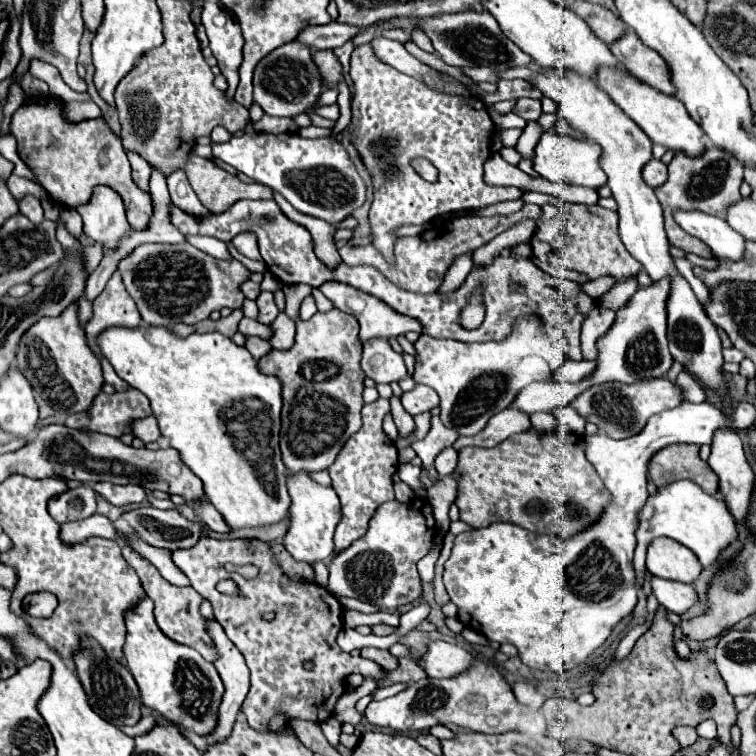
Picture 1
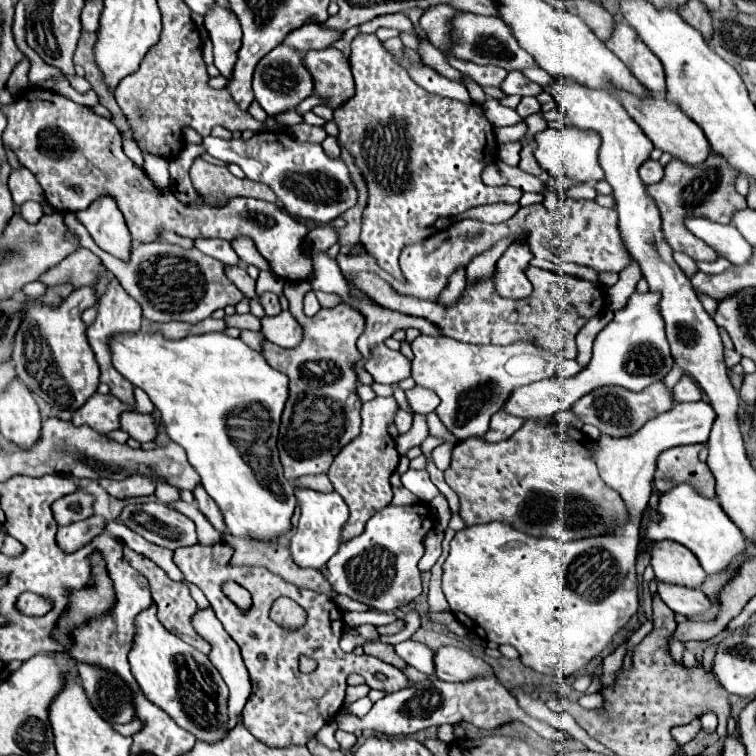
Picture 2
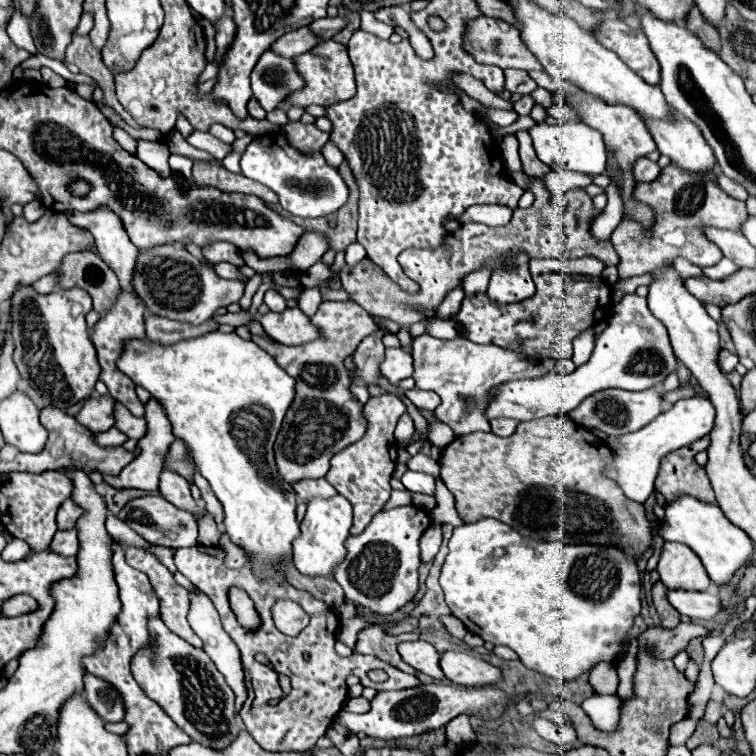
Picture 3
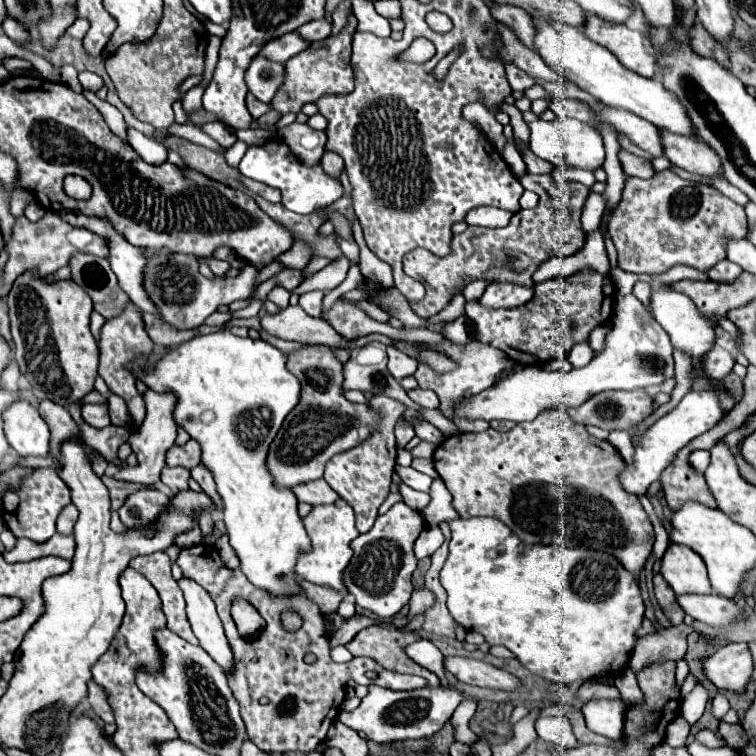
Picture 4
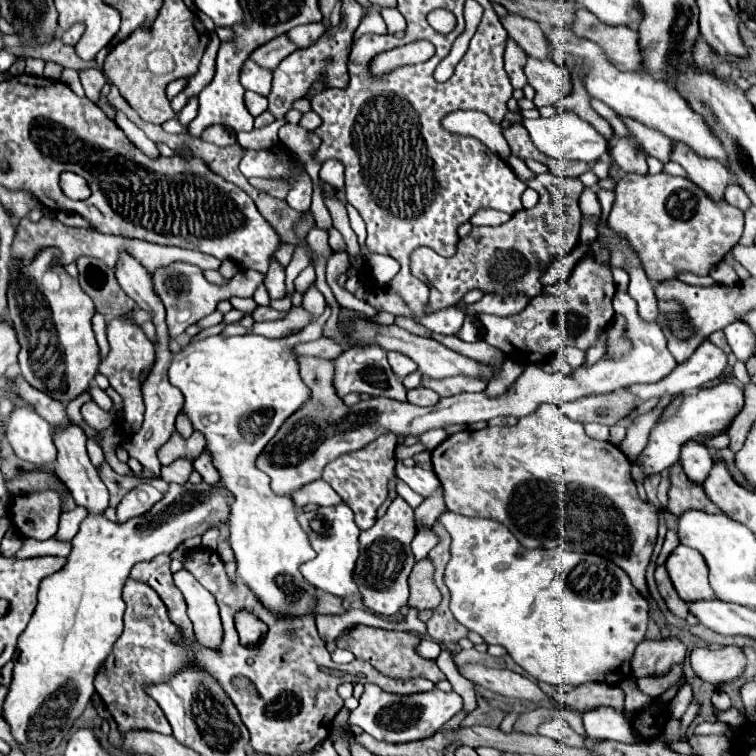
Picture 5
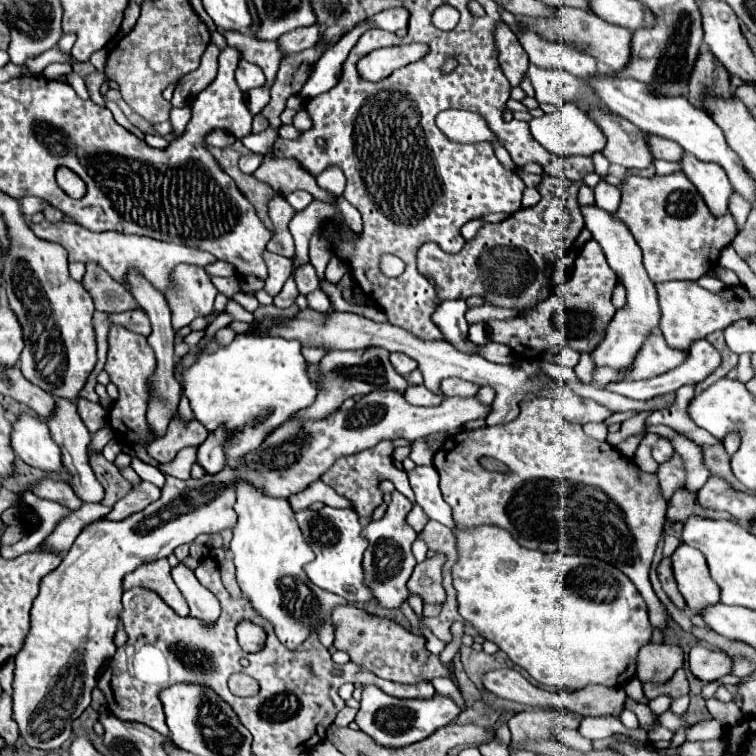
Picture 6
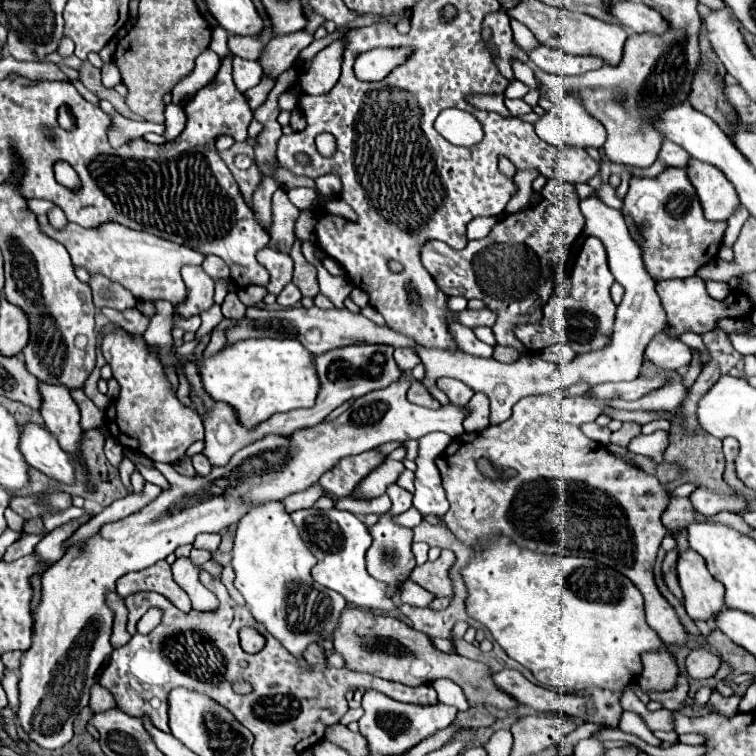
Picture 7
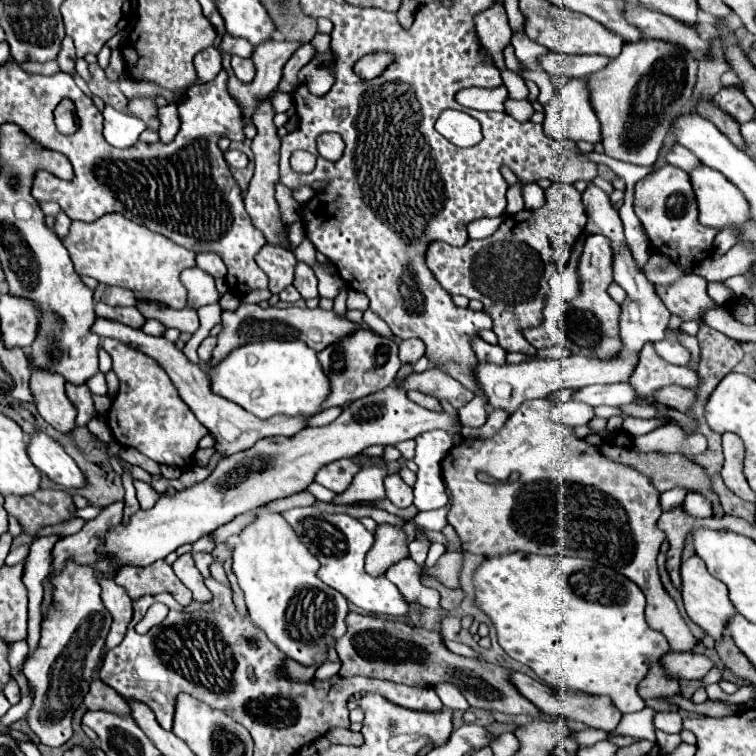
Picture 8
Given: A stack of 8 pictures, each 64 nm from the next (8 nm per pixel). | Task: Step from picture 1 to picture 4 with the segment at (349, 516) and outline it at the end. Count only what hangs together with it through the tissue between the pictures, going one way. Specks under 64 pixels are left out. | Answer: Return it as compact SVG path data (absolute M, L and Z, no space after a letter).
M372 396L372 400L368 404L382 416L378 428L356 448L350 448L342 454L332 456L330 462L326 464L326 472L324 472L324 480L340 494L340 498L344 498L354 508L356 530L360 534L364 534L372 528L372 524L378 516L378 509L390 492L394 464L396 464L394 426L398 422L398 418L406 412L406 406L402 402L390 400L388 396Z

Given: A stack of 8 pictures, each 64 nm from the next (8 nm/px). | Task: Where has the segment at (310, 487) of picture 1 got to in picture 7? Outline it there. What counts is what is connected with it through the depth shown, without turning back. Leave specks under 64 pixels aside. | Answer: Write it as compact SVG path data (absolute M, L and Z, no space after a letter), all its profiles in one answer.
M306 508L306 510L296 510L290 516L294 524L298 526L302 540L308 544L312 554L318 558L316 566L312 568L312 578L320 586L342 594L348 604L354 604L358 608L386 610L386 612L396 610L394 600L386 596L384 584L380 584L378 580L372 580L372 576L366 572L364 554L372 544L372 536L368 534L360 518L356 518L350 512L338 510L338 508L330 508L330 510Z

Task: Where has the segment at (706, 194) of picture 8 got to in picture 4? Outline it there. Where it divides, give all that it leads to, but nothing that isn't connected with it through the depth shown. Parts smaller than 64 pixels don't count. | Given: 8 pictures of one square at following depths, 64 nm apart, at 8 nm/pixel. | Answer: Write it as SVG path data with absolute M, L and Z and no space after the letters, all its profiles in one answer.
M660 130L660 138L662 138L664 156L668 156L672 166L684 168L704 178L722 174L720 158L694 132L682 136L682 134L672 134L668 130Z

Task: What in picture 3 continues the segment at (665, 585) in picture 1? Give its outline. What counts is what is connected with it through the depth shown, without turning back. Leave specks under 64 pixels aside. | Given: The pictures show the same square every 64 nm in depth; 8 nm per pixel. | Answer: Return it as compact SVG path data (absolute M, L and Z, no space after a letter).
M668 590L668 602L684 616L692 620L710 620L718 614L720 600L714 592L688 592L688 590Z

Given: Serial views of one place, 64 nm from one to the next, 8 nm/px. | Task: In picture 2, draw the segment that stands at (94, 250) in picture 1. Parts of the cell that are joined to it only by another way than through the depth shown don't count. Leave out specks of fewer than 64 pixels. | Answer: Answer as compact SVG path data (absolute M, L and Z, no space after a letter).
M80 246L76 252L72 252L68 258L64 258L60 264L56 264L48 272L44 272L38 280L42 284L50 286L50 284L60 284L62 280L70 278L70 282L76 288L80 288L84 284L92 284L98 276L100 276L100 282L96 284L96 292L100 296L104 292L108 280L112 278L112 274L102 268L100 258L92 250L86 250Z

